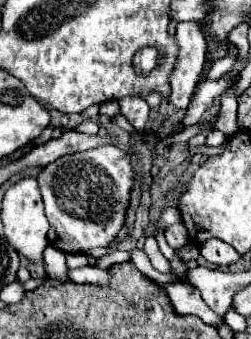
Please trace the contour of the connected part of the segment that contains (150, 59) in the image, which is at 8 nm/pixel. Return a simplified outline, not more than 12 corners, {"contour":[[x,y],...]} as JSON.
{"contour":[[141,48],[133,58],[137,74],[147,74],[155,68],[157,50]]}

